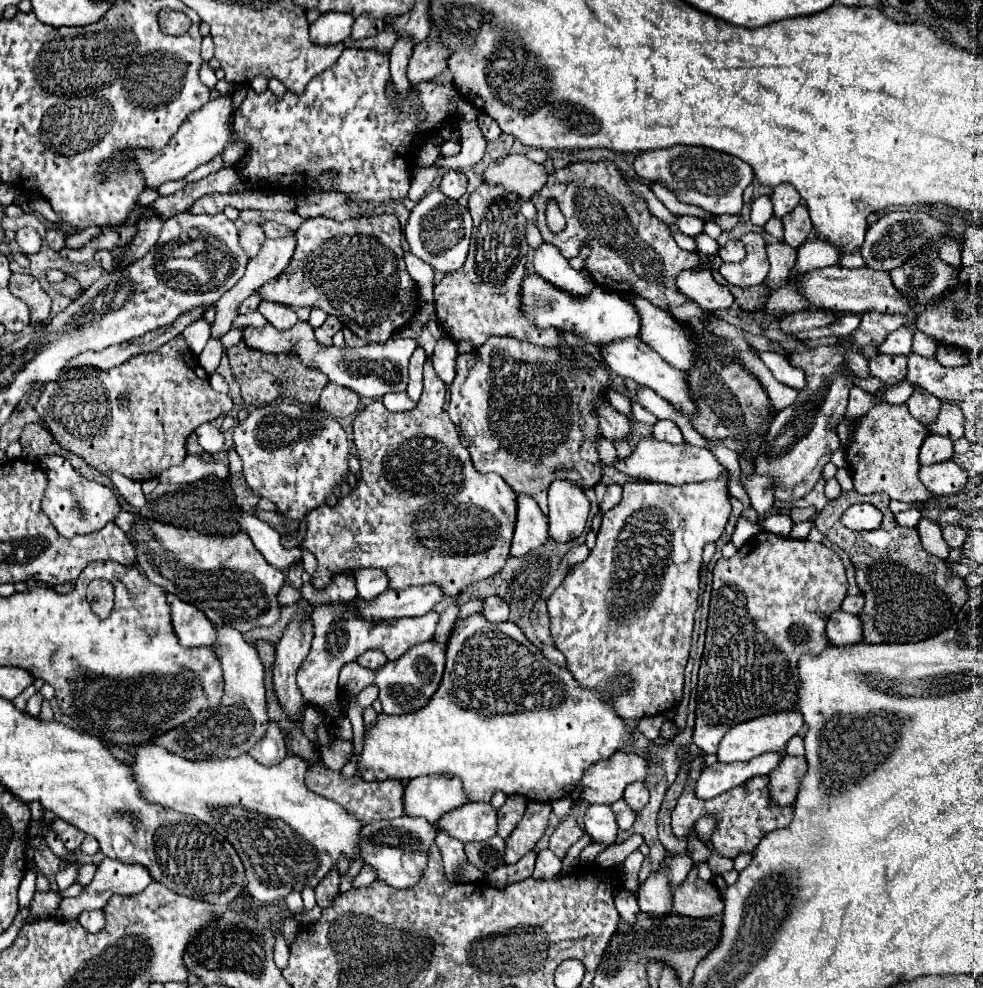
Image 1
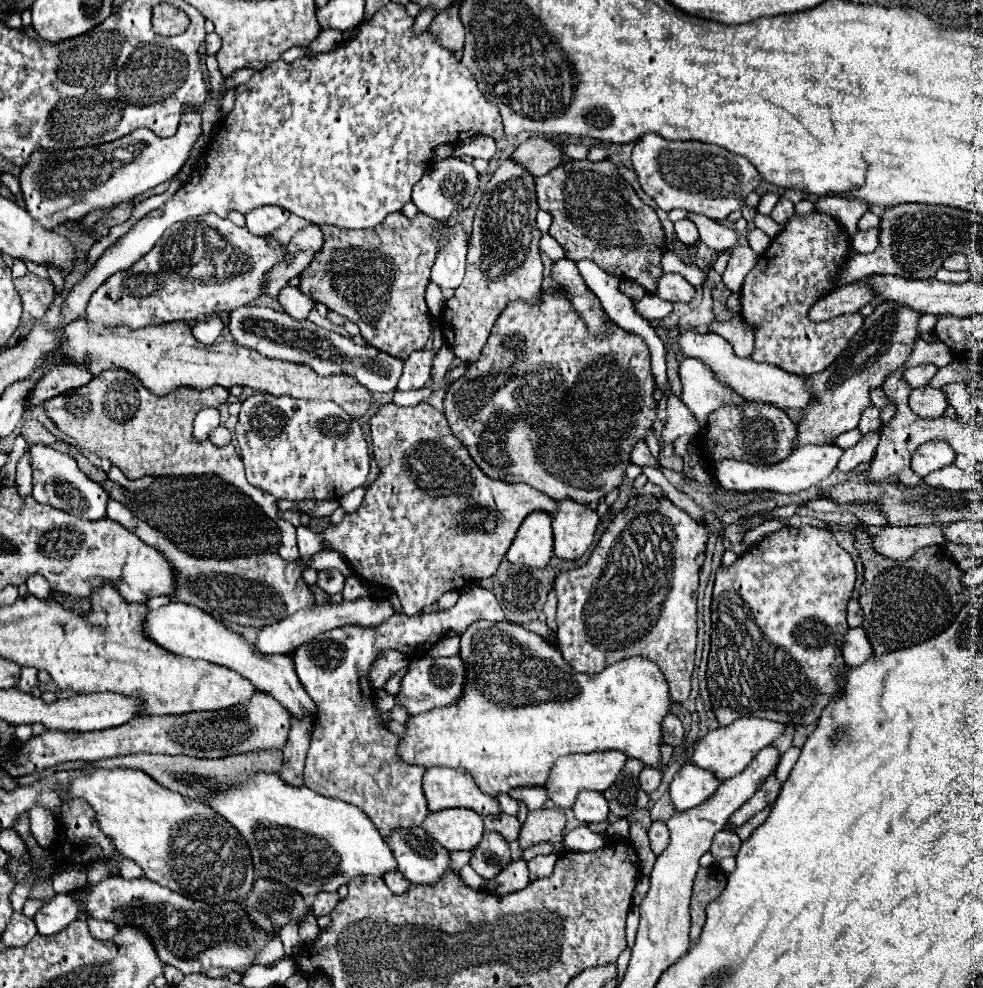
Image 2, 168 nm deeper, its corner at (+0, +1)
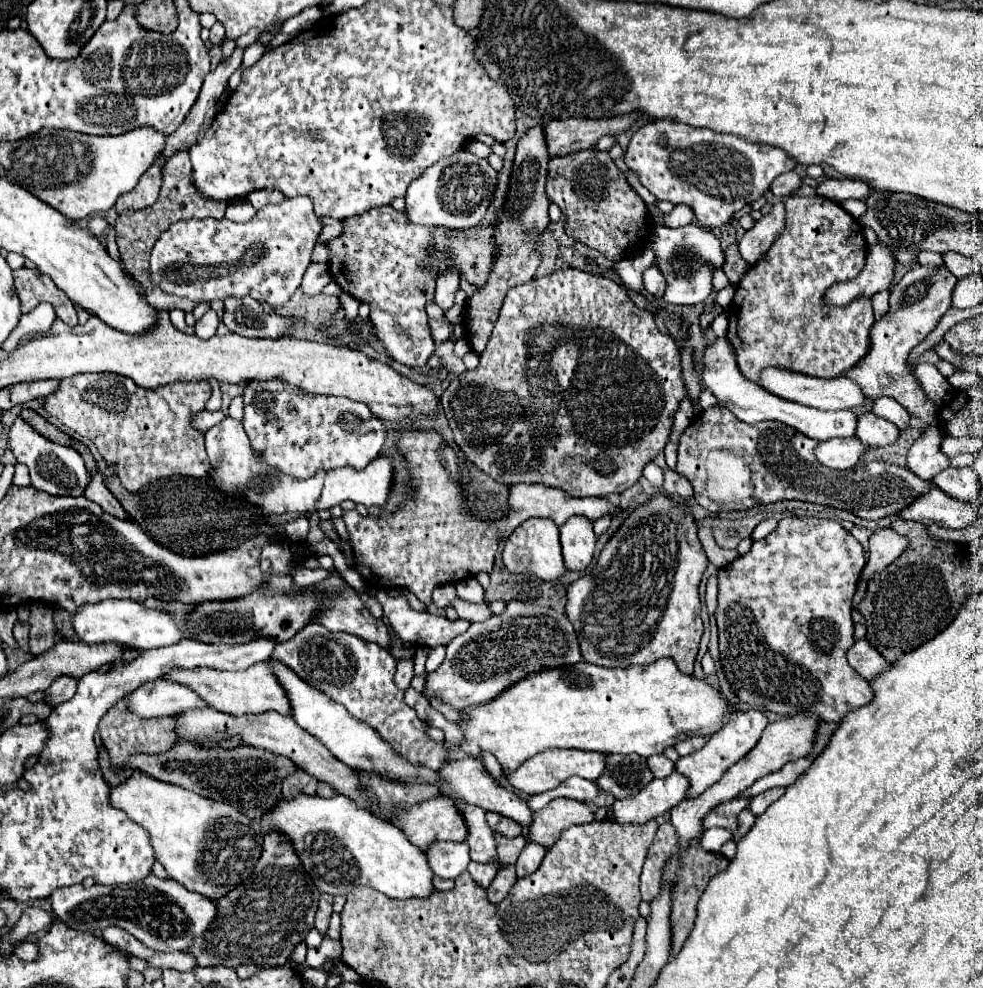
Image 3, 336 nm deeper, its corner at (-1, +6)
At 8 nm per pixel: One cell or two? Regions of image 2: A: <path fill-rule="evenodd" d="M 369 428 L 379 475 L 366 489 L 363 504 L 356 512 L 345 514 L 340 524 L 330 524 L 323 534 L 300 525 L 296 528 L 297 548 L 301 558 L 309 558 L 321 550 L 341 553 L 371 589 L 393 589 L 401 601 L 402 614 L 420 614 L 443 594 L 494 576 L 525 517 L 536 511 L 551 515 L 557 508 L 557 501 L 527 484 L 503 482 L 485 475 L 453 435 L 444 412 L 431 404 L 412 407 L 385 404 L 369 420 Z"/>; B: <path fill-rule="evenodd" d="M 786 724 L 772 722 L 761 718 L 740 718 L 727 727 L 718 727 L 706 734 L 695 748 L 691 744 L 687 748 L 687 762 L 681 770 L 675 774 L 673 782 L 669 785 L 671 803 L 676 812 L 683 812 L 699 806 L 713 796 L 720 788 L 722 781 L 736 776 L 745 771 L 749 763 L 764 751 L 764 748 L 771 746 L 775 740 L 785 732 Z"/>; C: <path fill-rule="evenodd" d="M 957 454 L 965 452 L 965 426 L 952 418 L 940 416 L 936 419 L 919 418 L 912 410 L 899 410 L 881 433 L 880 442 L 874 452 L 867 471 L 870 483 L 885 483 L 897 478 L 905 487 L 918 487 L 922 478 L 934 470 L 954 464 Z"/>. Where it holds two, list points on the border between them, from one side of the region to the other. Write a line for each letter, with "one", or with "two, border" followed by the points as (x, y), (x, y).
A: one
B: two, border (696, 748), (692, 755), (692, 761), (700, 767), (712, 771), (721, 781)
C: two, border (955, 451), (941, 438), (928, 439), (921, 443), (911, 457), (911, 468), (921, 479)

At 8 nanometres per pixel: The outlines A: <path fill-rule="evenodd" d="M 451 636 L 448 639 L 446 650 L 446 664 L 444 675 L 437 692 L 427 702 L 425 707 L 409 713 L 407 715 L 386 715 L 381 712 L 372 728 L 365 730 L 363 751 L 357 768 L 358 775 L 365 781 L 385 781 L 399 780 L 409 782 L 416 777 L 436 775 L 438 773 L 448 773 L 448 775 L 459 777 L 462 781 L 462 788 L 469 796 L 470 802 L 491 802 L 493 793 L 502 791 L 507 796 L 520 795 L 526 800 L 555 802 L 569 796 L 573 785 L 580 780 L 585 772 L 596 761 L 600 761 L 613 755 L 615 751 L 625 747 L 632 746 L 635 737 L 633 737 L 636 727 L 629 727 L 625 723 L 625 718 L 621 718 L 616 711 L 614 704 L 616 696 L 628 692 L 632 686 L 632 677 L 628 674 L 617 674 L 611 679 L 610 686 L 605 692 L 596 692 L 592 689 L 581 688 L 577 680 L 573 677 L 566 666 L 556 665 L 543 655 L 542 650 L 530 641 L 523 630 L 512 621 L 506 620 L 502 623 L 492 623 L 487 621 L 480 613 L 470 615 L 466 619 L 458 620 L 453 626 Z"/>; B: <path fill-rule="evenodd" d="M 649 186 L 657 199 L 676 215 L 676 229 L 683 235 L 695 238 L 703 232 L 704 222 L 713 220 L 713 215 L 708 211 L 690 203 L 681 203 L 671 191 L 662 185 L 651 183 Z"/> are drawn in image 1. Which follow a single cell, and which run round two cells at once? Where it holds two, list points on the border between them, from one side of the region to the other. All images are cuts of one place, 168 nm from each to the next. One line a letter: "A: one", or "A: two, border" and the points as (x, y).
A: one
B: two, border (676, 216), (684, 214), (694, 215), (699, 216), (704, 221)

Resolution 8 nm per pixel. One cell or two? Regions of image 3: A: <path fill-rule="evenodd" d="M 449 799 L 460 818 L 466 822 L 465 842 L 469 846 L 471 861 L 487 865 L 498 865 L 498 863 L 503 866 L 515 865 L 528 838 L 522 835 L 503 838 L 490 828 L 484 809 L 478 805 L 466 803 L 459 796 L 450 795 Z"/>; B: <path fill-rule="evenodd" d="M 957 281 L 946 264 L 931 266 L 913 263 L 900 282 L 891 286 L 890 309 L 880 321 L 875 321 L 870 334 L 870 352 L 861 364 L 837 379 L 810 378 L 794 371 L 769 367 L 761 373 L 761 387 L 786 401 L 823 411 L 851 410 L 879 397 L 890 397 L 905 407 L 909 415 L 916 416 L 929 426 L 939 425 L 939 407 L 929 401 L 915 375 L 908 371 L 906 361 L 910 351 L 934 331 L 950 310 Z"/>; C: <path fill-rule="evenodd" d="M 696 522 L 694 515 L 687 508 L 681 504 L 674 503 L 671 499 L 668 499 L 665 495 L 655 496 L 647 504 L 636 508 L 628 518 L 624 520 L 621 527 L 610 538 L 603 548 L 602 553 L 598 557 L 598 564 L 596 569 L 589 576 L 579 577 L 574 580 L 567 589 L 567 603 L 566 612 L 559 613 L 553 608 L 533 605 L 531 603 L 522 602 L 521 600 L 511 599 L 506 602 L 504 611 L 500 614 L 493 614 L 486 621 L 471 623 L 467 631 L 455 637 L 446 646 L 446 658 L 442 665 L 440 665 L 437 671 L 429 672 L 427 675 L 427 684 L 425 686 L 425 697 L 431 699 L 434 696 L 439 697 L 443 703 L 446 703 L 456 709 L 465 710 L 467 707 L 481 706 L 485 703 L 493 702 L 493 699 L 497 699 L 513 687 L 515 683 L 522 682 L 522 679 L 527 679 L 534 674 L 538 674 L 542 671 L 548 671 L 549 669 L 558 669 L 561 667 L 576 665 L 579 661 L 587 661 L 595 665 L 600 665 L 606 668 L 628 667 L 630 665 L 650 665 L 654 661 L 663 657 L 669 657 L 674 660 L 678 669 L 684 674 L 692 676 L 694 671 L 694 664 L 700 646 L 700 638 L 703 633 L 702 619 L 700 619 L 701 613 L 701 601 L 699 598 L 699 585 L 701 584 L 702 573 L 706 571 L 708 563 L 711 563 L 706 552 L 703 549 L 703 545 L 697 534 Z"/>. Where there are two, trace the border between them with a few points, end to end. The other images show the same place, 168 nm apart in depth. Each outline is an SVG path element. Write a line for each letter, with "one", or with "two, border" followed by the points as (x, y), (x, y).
A: two, border (495, 834), (494, 839), (496, 841), (499, 862)
B: two, border (844, 376), (851, 378), (869, 400)
C: two, border (565, 613), (576, 632), (582, 659)

